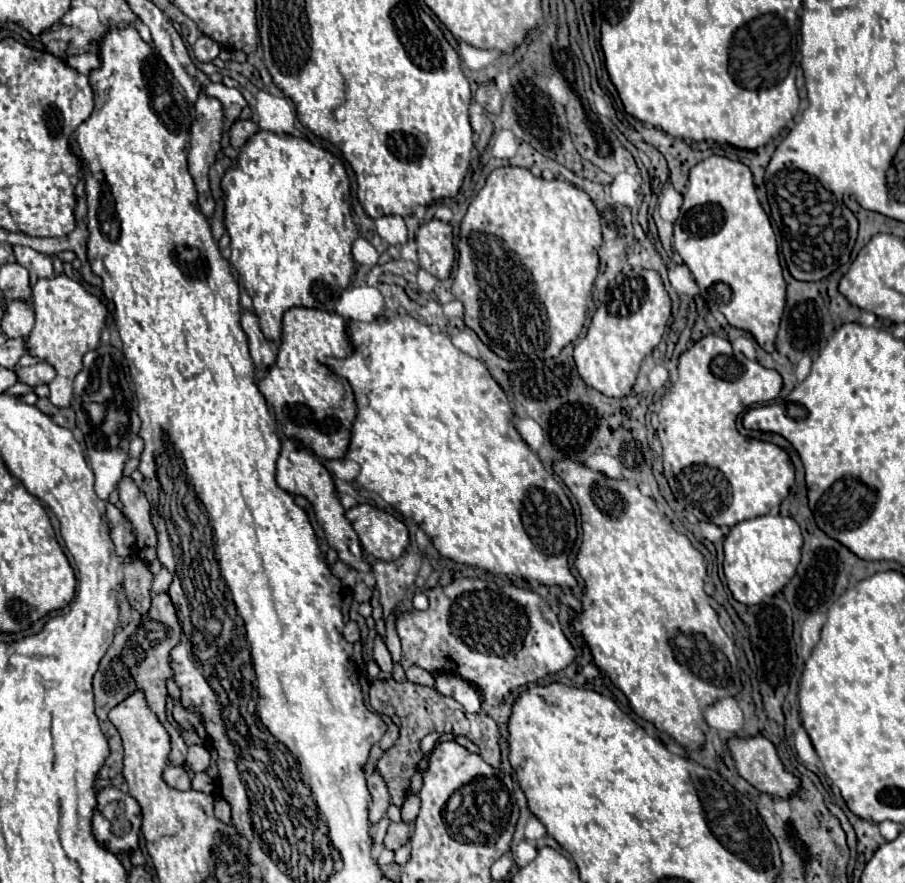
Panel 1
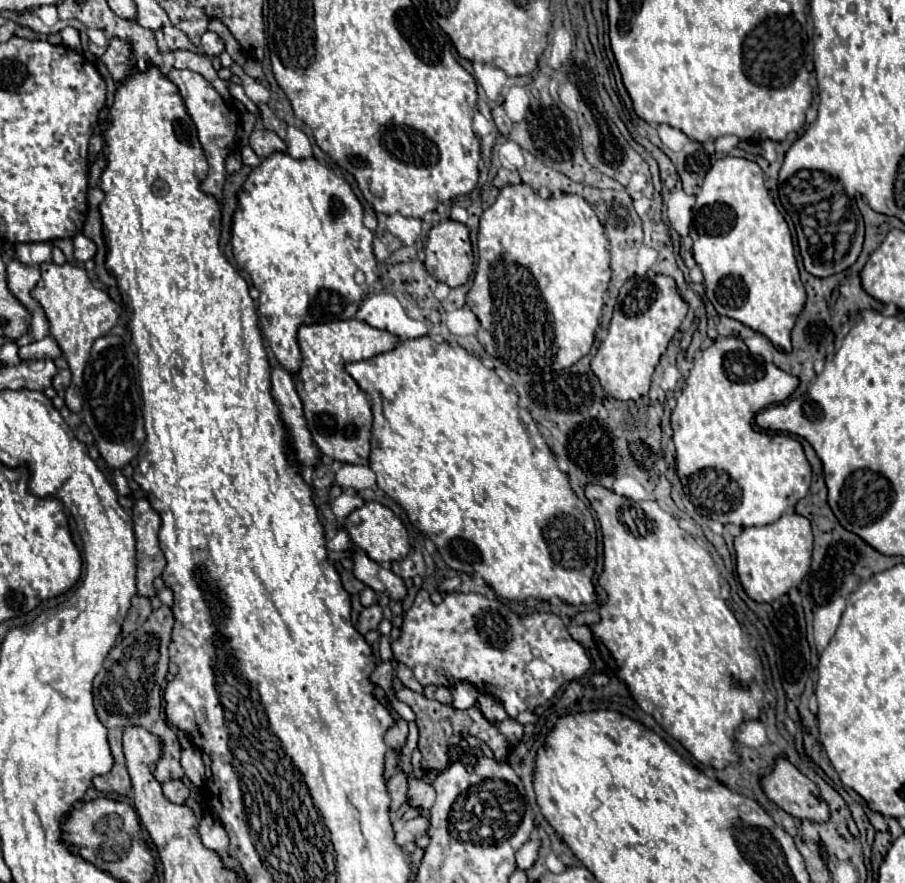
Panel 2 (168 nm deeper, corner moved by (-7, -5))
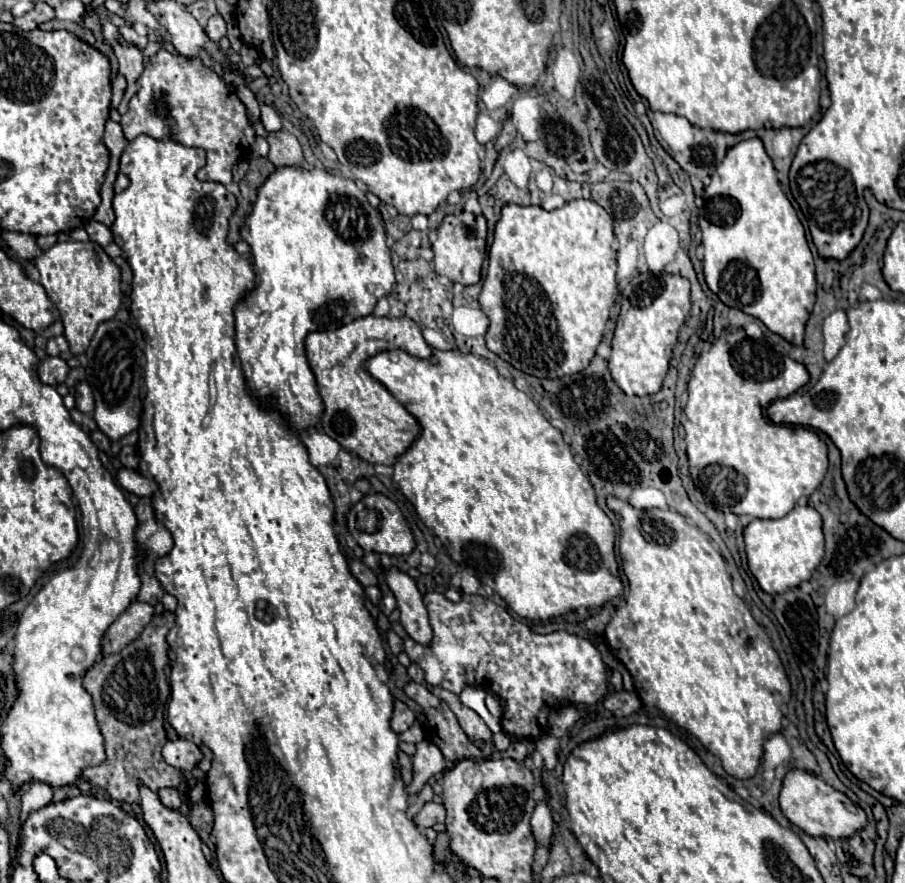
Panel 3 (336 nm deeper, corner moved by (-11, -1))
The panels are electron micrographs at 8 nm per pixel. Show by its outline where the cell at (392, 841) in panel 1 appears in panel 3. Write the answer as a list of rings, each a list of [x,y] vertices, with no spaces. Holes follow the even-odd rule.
[[[430,801],[430,803],[426,803],[426,805],[422,807],[422,811],[414,817],[414,821],[416,821],[418,827],[434,827],[436,823],[442,823],[444,817],[446,817],[444,805]]]

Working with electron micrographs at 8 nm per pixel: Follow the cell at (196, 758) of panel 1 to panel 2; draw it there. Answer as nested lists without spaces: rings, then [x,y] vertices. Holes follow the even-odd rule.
[[[188,747],[182,751],[182,767],[186,771],[186,777],[202,787],[204,785],[204,761],[202,761],[202,751],[198,747]]]

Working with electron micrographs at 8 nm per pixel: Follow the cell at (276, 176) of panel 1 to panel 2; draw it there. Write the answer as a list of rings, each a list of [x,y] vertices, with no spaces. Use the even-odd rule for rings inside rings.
[[[272,153],[270,157],[266,157],[250,175],[248,179],[244,181],[244,187],[242,191],[238,193],[238,207],[236,207],[236,213],[234,213],[234,219],[232,219],[232,247],[234,247],[234,259],[236,263],[250,275],[252,279],[252,285],[258,289],[258,321],[264,329],[264,335],[270,343],[270,349],[276,357],[276,361],[288,369],[290,373],[296,373],[300,369],[300,355],[298,355],[298,343],[296,343],[296,331],[300,325],[310,325],[310,323],[328,323],[328,321],[340,321],[340,319],[350,319],[358,305],[360,305],[360,299],[362,295],[366,293],[366,289],[362,285],[356,283],[354,279],[354,273],[356,269],[364,271],[366,275],[366,285],[374,283],[378,279],[378,267],[376,267],[376,259],[372,255],[372,231],[364,227],[364,211],[362,211],[362,205],[358,201],[358,197],[354,195],[352,187],[348,185],[346,179],[338,177],[332,169],[324,167],[322,163],[318,163],[314,157],[308,157],[308,159],[294,159],[290,157],[288,153]]]

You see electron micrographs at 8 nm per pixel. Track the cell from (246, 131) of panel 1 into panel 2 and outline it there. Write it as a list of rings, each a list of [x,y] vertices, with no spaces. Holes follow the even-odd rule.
[[[256,127],[252,131],[252,135],[250,135],[250,147],[254,149],[254,153],[260,159],[268,157],[274,151],[286,151],[286,143],[274,131],[268,131],[264,127]]]

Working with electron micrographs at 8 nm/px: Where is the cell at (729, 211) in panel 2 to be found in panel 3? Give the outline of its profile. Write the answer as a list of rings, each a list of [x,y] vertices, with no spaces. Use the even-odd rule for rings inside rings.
[[[746,139],[726,153],[712,175],[712,183],[704,189],[704,207],[700,209],[698,223],[702,227],[702,263],[708,287],[724,305],[760,319],[772,333],[782,335],[794,345],[802,345],[804,327],[816,301],[814,257],[806,241],[804,225],[780,189],[776,169],[760,139]]]

